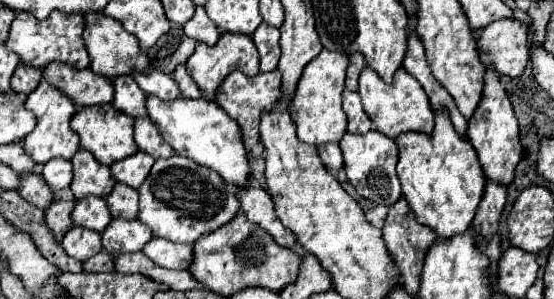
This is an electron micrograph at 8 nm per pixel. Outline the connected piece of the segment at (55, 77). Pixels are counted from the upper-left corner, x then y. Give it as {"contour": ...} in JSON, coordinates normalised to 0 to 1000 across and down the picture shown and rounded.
{"contour":[[[87,214],[79,234],[79,268],[116,308],[119,321],[130,321],[141,361],[152,355],[181,355],[195,348],[206,321],[202,308],[202,268],[181,247],[170,247],[162,227],[137,234],[123,214]]]}

